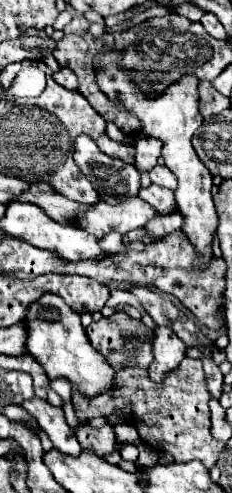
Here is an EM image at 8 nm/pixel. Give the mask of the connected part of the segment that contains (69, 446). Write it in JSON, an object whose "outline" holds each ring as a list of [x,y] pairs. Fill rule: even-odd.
{"outline":[[[38,397],[24,401],[22,407],[38,421],[38,425],[46,431],[52,445],[56,449],[60,449],[60,453],[64,453],[64,455],[80,455],[82,453],[82,447],[80,447],[74,431],[68,427],[68,423],[64,419],[62,407],[54,407],[48,401],[38,399]]]}

